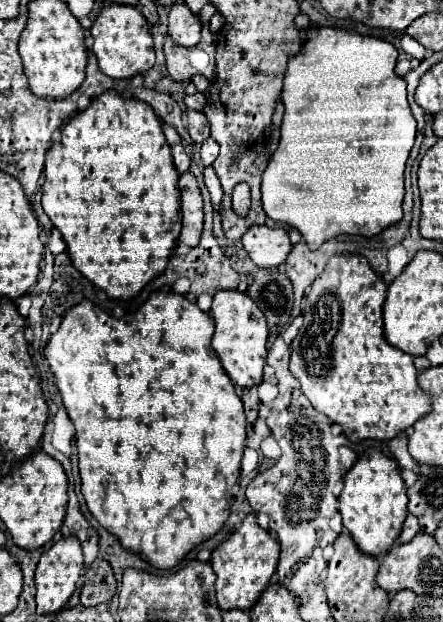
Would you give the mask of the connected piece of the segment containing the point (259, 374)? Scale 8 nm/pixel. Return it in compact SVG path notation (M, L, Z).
M223 291L213 297L211 317L215 321L213 349L217 351L221 365L231 377L231 381L241 389L259 385L263 381L263 365L267 357L267 335L269 335L265 315L259 311L255 301L251 301L247 293Z

